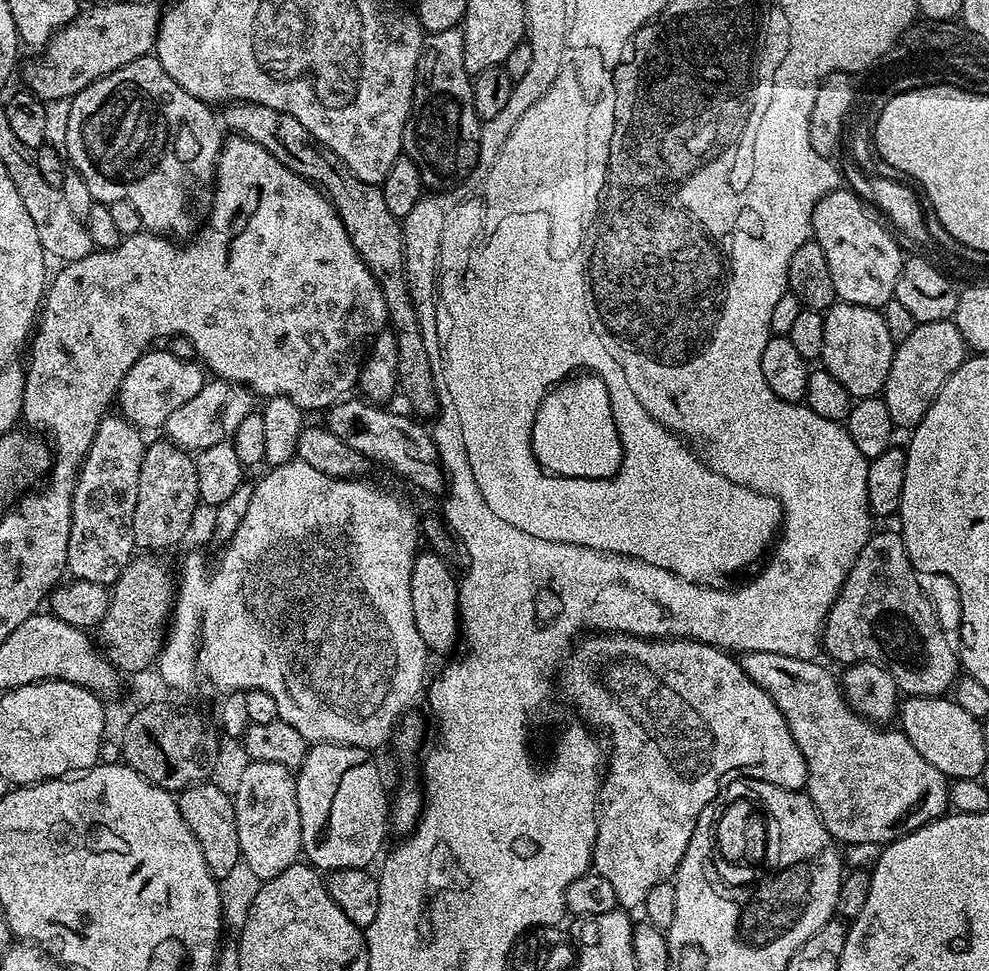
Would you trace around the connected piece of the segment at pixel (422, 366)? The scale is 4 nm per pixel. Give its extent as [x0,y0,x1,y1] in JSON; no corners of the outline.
[222,102,442,417]

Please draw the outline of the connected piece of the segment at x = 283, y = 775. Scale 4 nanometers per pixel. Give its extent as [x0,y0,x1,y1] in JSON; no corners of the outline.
[234,760,302,882]

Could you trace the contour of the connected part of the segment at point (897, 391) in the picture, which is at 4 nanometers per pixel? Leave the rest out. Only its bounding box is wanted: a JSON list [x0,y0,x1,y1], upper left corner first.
[882,320,966,430]

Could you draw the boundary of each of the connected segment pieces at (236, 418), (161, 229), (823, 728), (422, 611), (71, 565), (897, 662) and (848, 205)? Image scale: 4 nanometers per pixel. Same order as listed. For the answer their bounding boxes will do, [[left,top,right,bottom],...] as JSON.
[[162,378,258,454],[62,54,222,238],[739,650,949,846],[410,550,461,654],[67,414,146,586],[822,530,962,696],[812,187,905,310]]

